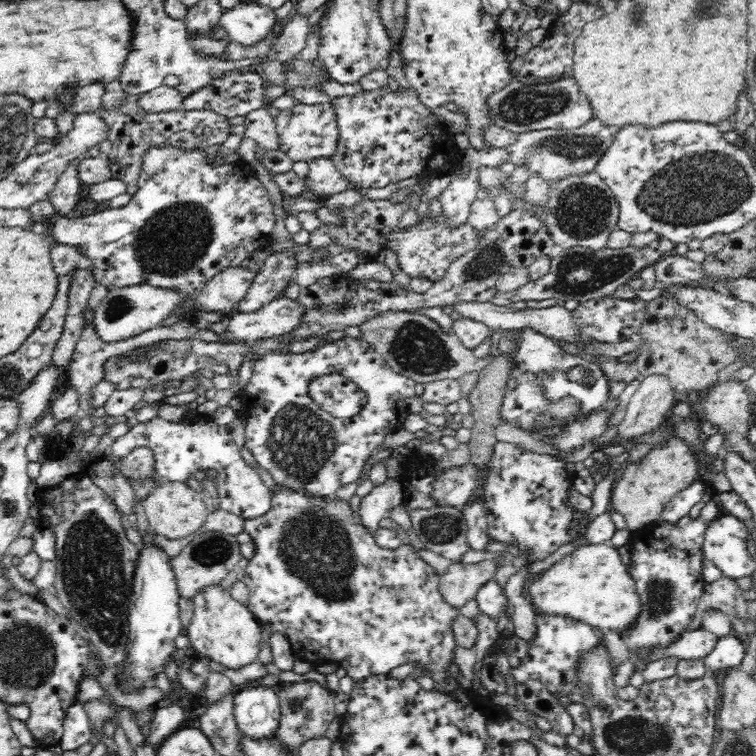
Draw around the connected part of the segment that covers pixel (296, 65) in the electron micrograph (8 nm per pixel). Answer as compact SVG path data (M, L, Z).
M294 57L290 62L282 62L280 64L280 71L282 71L282 75L284 75L284 88L285 92L290 94L295 94L296 89L316 89L320 90L320 86L324 84L324 82L328 82L331 76L326 67L322 65L322 62L319 60L303 60L302 58Z

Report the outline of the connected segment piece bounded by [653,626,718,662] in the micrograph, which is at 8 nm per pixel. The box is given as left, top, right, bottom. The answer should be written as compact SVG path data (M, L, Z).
M696 626L685 633L681 637L660 652L654 653L653 660L661 660L662 658L672 658L673 660L702 660L717 644L718 637L711 632L706 632L701 626Z

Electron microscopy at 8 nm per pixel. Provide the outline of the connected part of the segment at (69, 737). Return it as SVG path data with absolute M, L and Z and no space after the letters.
M76 698L71 702L71 706L66 710L63 723L63 736L58 743L63 752L78 750L80 746L90 742L92 738L92 722L90 716L86 713L83 703Z

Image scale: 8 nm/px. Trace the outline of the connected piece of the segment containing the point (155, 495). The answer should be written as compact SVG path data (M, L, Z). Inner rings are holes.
M155 478L146 496L140 499L152 533L162 534L166 538L179 539L195 532L204 524L209 515L202 499L203 492L194 490L185 481L172 478Z

